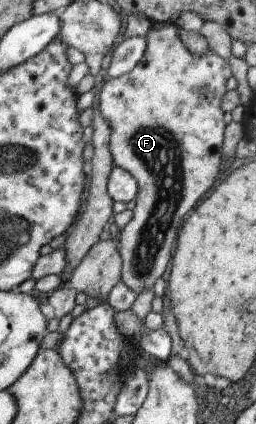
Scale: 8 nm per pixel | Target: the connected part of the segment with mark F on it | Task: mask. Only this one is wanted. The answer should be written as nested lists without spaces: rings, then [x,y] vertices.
[[[173,22],[151,26],[144,35],[146,49],[138,63],[124,75],[105,81],[98,93],[99,114],[109,129],[113,165],[130,172],[138,184],[132,217],[114,241],[121,257],[121,283],[136,295],[152,289],[156,279],[165,278],[177,230],[219,174],[225,127],[220,99],[226,91],[224,83],[231,77],[230,67],[226,59],[207,48],[204,55],[192,55],[177,36],[178,29]]]

